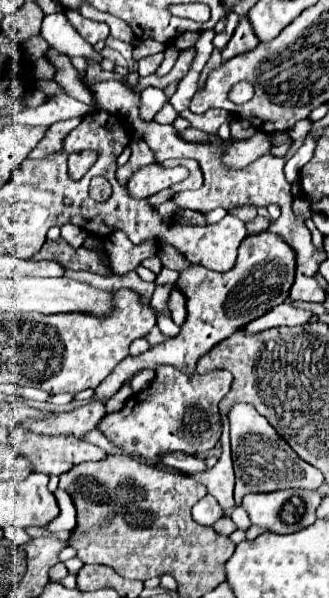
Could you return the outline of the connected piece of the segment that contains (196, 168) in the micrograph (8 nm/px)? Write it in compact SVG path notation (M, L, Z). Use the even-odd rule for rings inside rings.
M168 159L162 163L164 167L178 167L178 165L184 165L190 173L184 181L172 185L170 189L172 191L186 191L186 189L200 189L202 187L202 171L200 171L200 165L194 161L194 159Z

